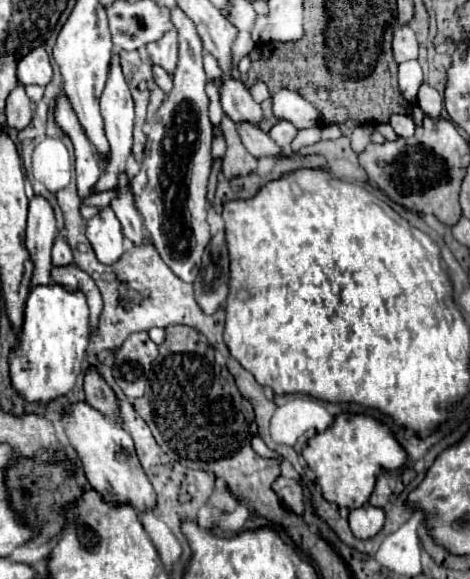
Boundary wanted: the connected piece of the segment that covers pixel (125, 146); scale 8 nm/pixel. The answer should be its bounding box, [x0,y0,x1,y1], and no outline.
[93,55,135,191]

